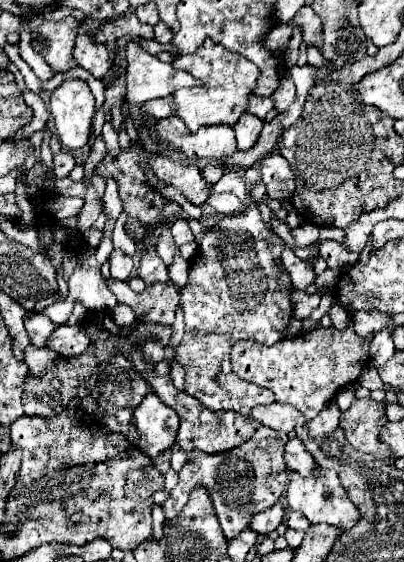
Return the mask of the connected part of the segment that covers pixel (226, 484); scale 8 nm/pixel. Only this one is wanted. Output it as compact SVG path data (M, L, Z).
M261 426L253 434L253 438L239 448L219 454L191 450L187 454L189 458L185 466L179 470L179 484L169 492L169 498L161 504L165 520L171 520L181 512L195 486L203 486L211 496L213 508L217 512L219 524L227 540L239 536L239 532L249 526L255 514L271 508L277 502L277 498L285 492L287 474L285 474L283 446L287 440L289 440L287 434Z

